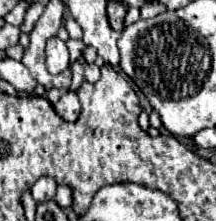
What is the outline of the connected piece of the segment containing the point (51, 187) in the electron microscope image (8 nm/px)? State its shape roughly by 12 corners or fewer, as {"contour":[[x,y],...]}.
{"contour":[[40,177],[32,187],[34,201],[54,199],[56,183]]}

